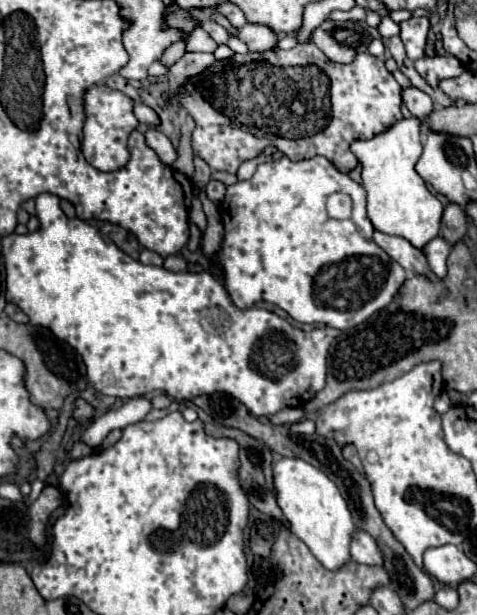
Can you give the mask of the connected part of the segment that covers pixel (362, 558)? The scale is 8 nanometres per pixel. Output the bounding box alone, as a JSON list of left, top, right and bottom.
[351,530,383,566]

